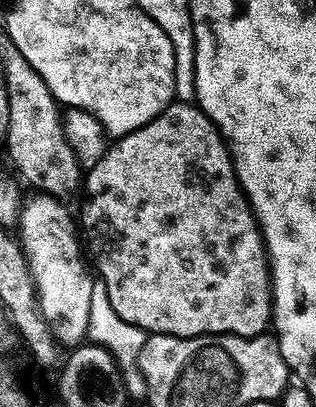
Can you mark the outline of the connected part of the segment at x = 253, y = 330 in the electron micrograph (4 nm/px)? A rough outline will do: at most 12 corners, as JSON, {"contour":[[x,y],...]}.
{"contour":[[173,102],[87,169],[78,228],[119,318],[272,324],[229,145]]}

